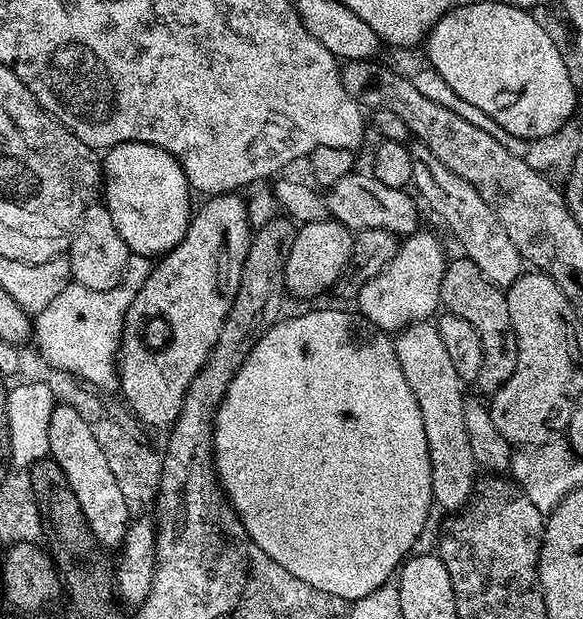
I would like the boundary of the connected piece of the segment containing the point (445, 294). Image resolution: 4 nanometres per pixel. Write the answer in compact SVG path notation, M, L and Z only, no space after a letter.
M462 255L456 257L456 261L455 258L448 260L441 279L439 300L446 312L465 319L477 331L481 339L481 375L477 388L484 395L490 395L503 386L509 375L513 375L517 367L519 340L513 331L513 319L509 319L506 292L500 286L489 283L489 279L481 275L481 267L477 267L477 263Z

